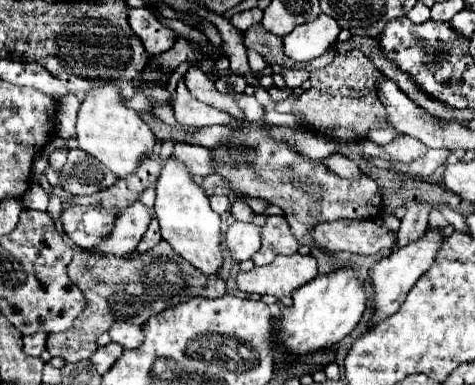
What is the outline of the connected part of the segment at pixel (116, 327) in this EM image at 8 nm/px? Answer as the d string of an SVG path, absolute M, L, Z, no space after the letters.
M114 323L108 331L110 339L124 349L136 349L142 343L142 327L130 323Z

